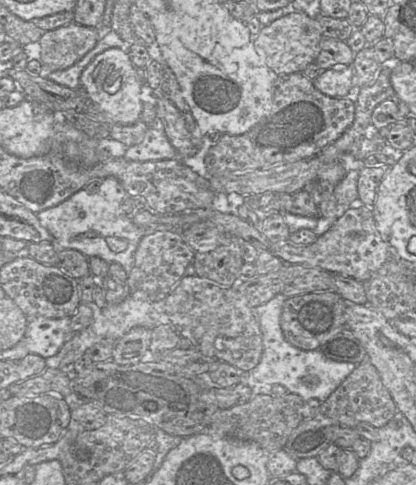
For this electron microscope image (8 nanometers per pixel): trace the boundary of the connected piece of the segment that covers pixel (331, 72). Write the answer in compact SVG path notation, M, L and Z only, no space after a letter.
M352 65L333 66L323 70L313 80L317 90L330 97L345 97L352 95L355 89L354 70Z

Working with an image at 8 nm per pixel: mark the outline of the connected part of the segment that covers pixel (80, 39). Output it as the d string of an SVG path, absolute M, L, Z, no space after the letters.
M74 21L46 31L39 39L40 62L45 73L65 70L78 62L98 42L95 28Z

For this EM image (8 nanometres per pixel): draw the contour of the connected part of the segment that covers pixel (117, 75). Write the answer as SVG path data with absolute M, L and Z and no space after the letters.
M110 48L97 55L80 75L80 88L114 124L130 125L140 120L141 83L127 49Z

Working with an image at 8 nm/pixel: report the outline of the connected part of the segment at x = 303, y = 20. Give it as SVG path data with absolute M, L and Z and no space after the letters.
M296 11L264 25L253 37L253 44L255 51L273 72L285 75L303 72L307 65L315 62L322 38L317 20L303 11Z

